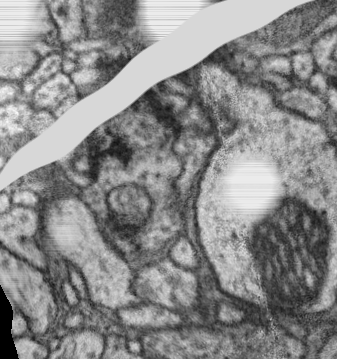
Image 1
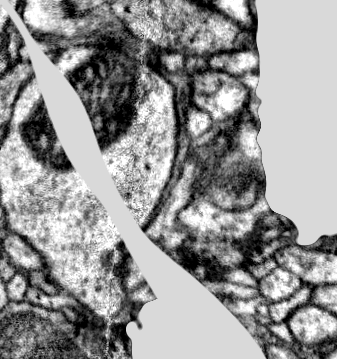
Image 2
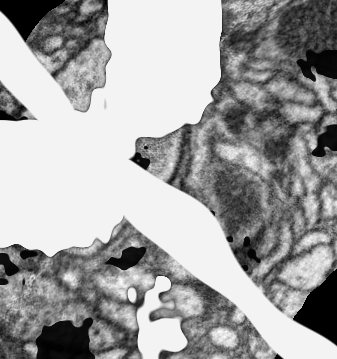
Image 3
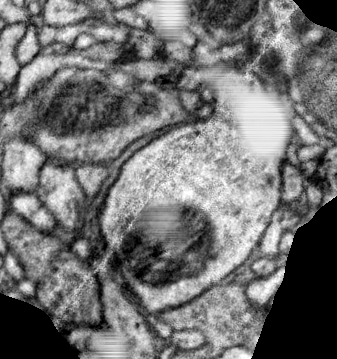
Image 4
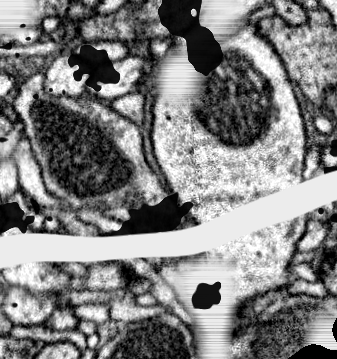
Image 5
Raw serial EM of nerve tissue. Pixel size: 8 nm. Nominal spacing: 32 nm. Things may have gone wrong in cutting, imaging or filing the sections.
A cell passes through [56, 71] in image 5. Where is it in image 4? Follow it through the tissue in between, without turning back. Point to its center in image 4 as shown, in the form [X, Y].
[22, 160]

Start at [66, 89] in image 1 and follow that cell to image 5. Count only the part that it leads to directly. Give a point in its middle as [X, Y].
[63, 319]

